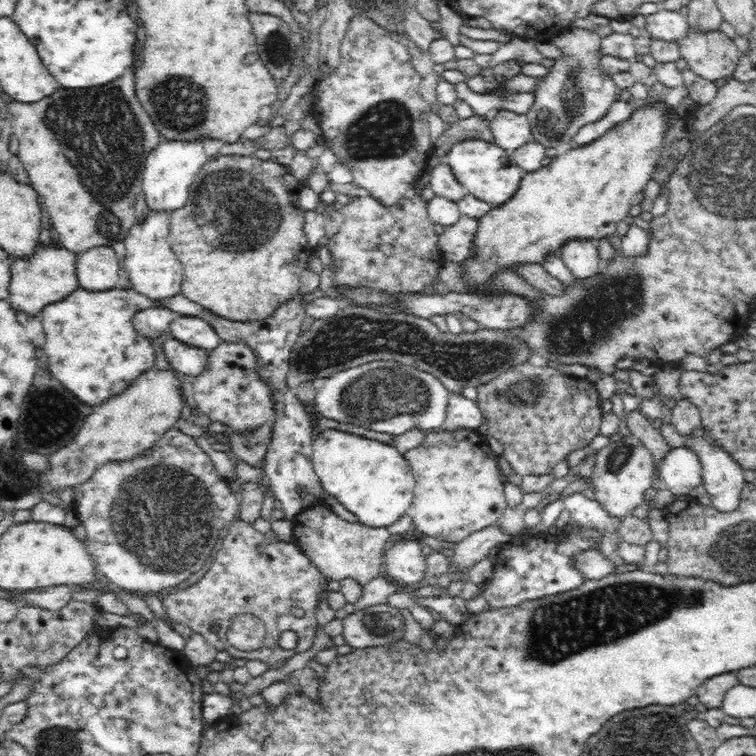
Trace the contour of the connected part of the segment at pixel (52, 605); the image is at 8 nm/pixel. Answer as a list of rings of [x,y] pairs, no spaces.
[[[60,585],[49,586],[47,589],[32,590],[26,594],[10,593],[14,596],[14,599],[12,599],[14,602],[20,600],[26,606],[41,606],[46,610],[56,611],[70,604],[74,591],[73,586]]]

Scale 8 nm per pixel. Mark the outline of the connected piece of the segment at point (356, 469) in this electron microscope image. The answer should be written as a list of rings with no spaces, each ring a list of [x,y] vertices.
[[[328,428],[315,433],[312,448],[313,469],[321,482],[322,488],[338,503],[352,512],[362,525],[369,526],[372,529],[386,529],[387,526],[392,526],[400,516],[404,516],[406,510],[410,508],[410,504],[414,500],[416,480],[412,476],[408,462],[404,460],[404,456],[393,445]]]

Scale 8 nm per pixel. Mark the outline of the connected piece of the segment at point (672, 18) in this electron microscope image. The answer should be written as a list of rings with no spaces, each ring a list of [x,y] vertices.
[[[659,10],[651,15],[646,15],[646,31],[642,31],[644,35],[652,39],[668,40],[668,42],[676,42],[681,38],[686,38],[689,28],[687,17],[682,15],[680,11]]]

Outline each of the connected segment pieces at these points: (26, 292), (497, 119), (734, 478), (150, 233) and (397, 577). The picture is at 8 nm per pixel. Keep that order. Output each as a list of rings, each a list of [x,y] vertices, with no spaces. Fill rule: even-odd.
[[[36,246],[36,250],[25,258],[15,258],[11,266],[10,298],[7,300],[16,312],[40,316],[44,306],[66,298],[79,288],[76,273],[76,254],[60,246]]]
[[[504,109],[502,112],[490,113],[488,118],[495,144],[508,152],[524,146],[526,142],[534,141],[532,129],[525,114]]]
[[[701,426],[691,432],[691,437],[687,439],[686,445],[690,450],[696,453],[701,464],[701,480],[706,492],[710,495],[712,505],[719,511],[733,511],[740,504],[740,496],[742,487],[746,484],[744,480],[744,468],[732,458],[731,453],[714,442],[710,438],[710,431],[706,427]]]
[[[150,211],[144,222],[134,224],[130,228],[123,241],[126,249],[123,263],[133,289],[153,300],[181,294],[184,272],[182,272],[181,262],[171,250],[168,239],[170,230],[171,214],[168,211]]]
[[[402,539],[395,542],[385,553],[387,575],[403,586],[412,586],[424,580],[426,576],[426,556],[422,553],[422,541]]]

